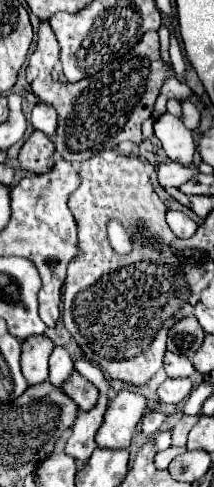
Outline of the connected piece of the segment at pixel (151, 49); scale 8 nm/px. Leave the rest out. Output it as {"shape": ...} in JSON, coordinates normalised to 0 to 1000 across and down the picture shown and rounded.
{"shape":[[[196,43],[178,55],[178,92],[168,105],[140,113],[131,138],[121,138],[121,162],[150,179],[150,187],[187,199],[187,207],[243,216],[271,232],[271,269],[252,277],[252,298],[262,310],[280,314],[290,326],[308,331],[346,331],[346,314],[393,314],[421,306],[449,306],[467,298],[486,298],[505,285],[533,290],[589,290],[617,285],[626,294],[654,294],[673,285],[654,257],[701,244],[720,211],[748,195],[748,179],[776,162],[813,158],[813,138],[776,133],[748,121],[748,88],[738,88],[738,68],[729,64],[682,64],[673,76],[570,117],[551,117],[551,125],[514,129],[495,142],[477,142],[458,154],[383,162],[364,170],[252,170],[234,158],[234,136],[257,133],[276,125],[280,97],[271,84],[252,76],[252,64],[234,60],[224,43]]]}

